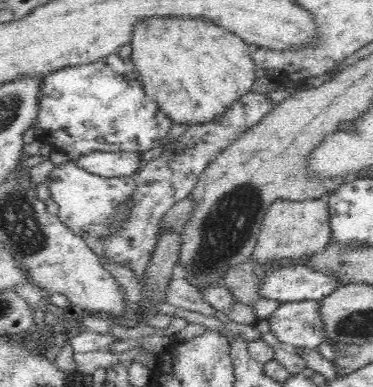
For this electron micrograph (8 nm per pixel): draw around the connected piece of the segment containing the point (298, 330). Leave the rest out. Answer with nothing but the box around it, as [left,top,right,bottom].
[268,301,327,349]

